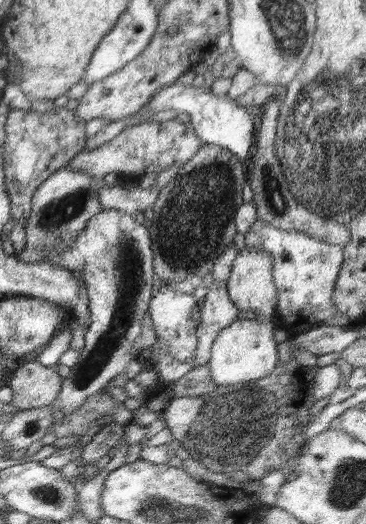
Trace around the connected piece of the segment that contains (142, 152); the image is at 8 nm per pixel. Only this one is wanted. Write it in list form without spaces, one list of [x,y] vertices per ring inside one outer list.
[[[177,118],[165,122],[142,121],[138,125],[127,126],[108,143],[95,148],[85,149],[69,162],[73,171],[83,171],[85,175],[103,178],[107,173],[116,173],[120,178],[135,175],[143,178],[149,173],[159,173],[174,165],[183,165],[203,146],[203,141],[195,133],[191,118]]]

